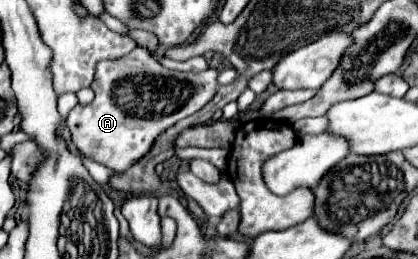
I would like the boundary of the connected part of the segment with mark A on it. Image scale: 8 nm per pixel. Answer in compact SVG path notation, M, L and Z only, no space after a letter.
M141 46L125 58L103 60L97 64L97 76L91 84L95 90L93 104L75 106L67 118L73 142L85 156L123 172L151 150L159 134L213 100L217 94L217 76L219 70L215 68L207 68L205 72L167 72L167 68Z

